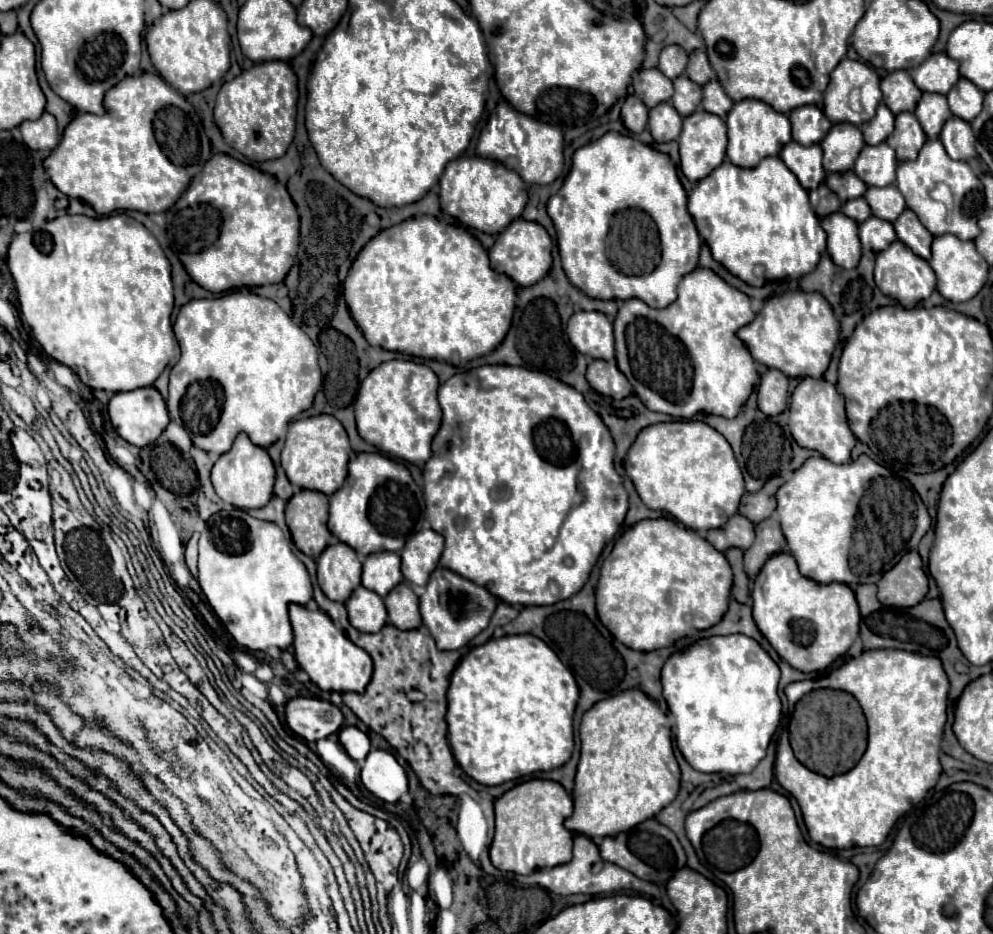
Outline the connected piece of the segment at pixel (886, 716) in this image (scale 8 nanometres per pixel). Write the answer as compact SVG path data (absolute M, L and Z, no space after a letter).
M876 649L876 651L864 651L860 657L844 663L842 667L830 671L826 677L820 679L808 679L808 681L796 681L790 683L784 693L794 705L802 695L814 691L814 689L840 689L850 695L854 695L864 711L864 717L868 721L868 747L860 759L860 763L836 777L822 777L814 771L808 771L792 753L790 743L778 741L776 751L776 763L774 763L774 775L778 783L796 797L802 817L808 829L808 835L814 843L828 847L828 849L850 849L850 847L874 847L882 845L888 837L894 823L902 817L918 801L924 799L924 795L936 785L940 779L942 767L940 767L940 741L946 723L946 701L948 701L949 680L942 669L942 663L938 657L924 657L918 653L898 651L898 649Z

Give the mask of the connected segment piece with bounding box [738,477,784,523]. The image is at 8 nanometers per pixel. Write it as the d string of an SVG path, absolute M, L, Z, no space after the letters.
M782 477L768 479L766 485L756 493L746 493L740 501L740 515L746 515L752 523L760 523L762 519L768 519L776 509L776 491L784 483Z

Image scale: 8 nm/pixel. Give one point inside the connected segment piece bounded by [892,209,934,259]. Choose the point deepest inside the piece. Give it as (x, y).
(908, 228)

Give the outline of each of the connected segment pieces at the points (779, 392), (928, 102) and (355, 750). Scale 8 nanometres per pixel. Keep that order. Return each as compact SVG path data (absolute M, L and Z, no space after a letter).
M770 369L762 375L758 387L758 407L764 415L774 417L780 415L788 405L788 377L778 371Z
M924 93L914 115L918 123L922 123L922 129L926 131L928 139L936 139L938 131L942 131L942 123L946 123L946 119L952 117L946 97L938 93Z
M344 727L344 729L340 729L338 739L340 739L342 747L346 749L346 753L354 761L362 761L370 753L370 739L368 739L368 735L362 733L356 727Z

